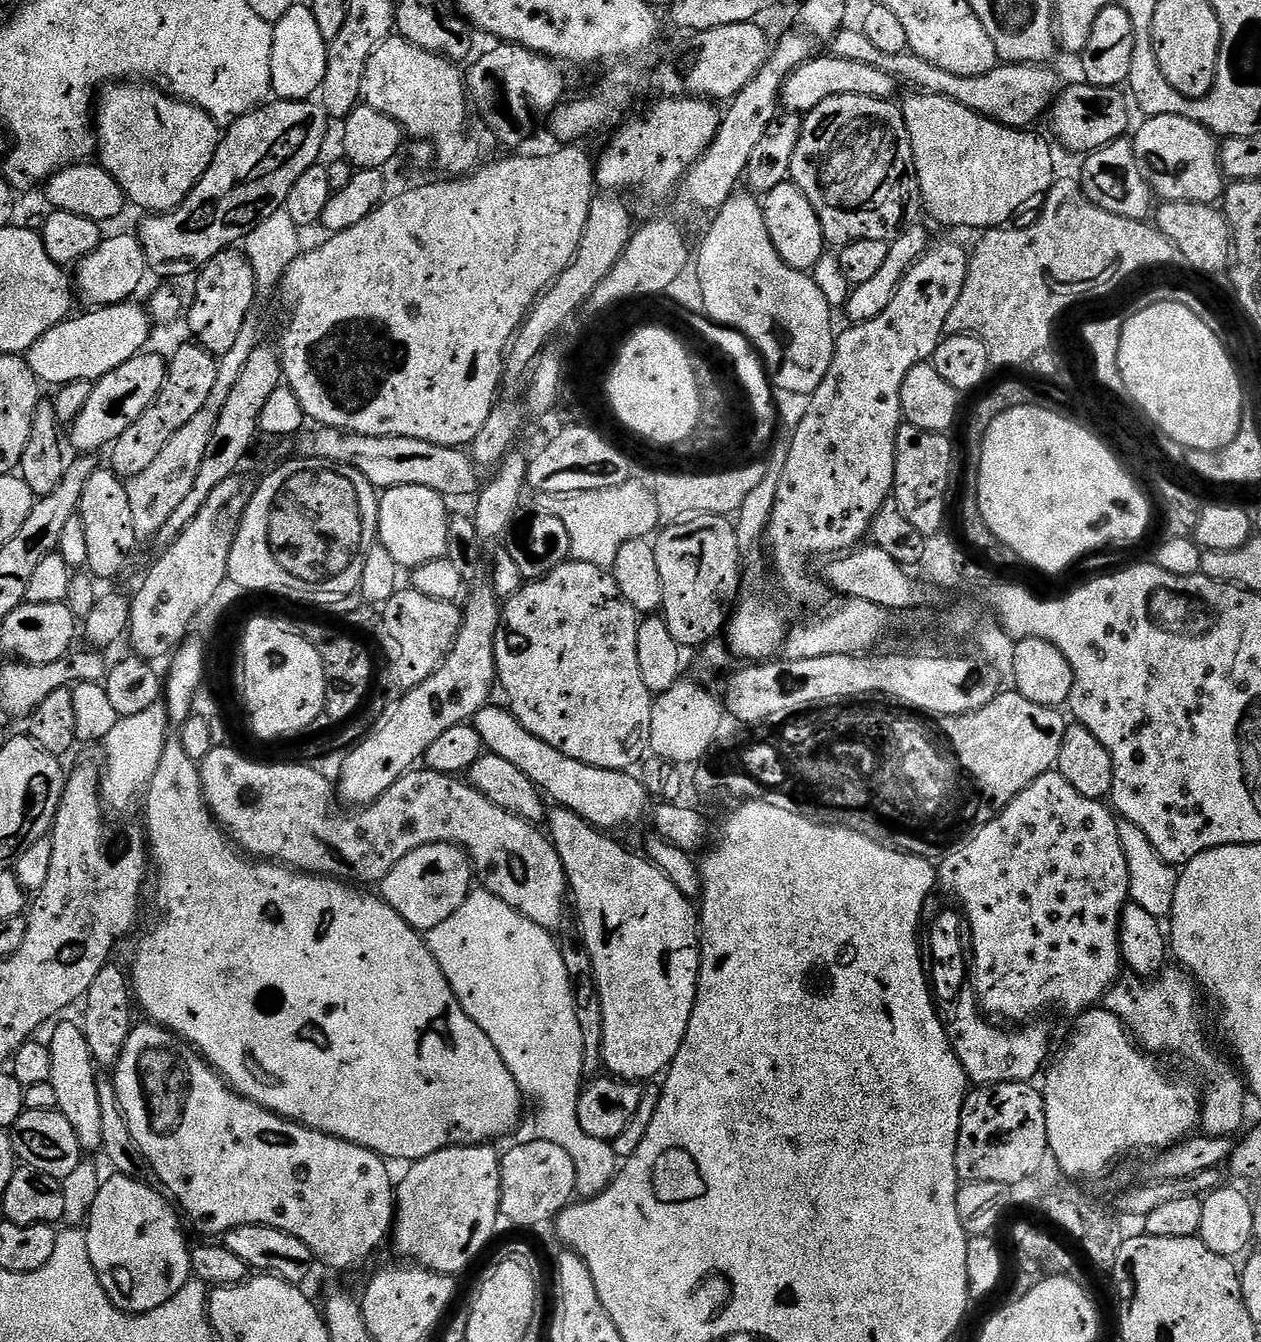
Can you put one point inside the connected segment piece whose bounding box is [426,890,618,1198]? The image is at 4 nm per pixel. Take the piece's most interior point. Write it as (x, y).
(508, 974)

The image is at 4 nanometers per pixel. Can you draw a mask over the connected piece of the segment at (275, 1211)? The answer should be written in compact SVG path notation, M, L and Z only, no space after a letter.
M151 1022L137 1023L132 1029L130 1038L126 1038L126 1046L114 1069L116 1097L120 1103L122 1114L130 1126L130 1134L136 1143L136 1151L146 1163L152 1167L152 1172L165 1184L167 1195L182 1209L183 1215L188 1216L204 1232L223 1234L247 1224L261 1224L264 1228L277 1228L286 1234L298 1237L312 1251L313 1257L332 1268L352 1268L360 1264L384 1239L389 1239L394 1228L394 1179L388 1173L389 1165L383 1156L357 1144L339 1140L336 1136L327 1136L325 1132L315 1132L277 1116L275 1112L258 1106L252 1100L246 1099L239 1092L233 1092L231 1087L218 1075L215 1068L184 1039L175 1032L161 1028Z

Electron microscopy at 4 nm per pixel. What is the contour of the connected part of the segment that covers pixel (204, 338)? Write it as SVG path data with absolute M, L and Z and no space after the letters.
M231 247L226 251L216 254L210 262L201 268L197 275L196 294L192 306L186 312L188 324L191 330L197 335L197 341L213 356L219 358L224 356L228 350L233 348L238 335L241 334L242 325L250 318L251 308L254 304L254 298L257 299L258 291L256 289L255 272L251 262L246 257L243 249Z

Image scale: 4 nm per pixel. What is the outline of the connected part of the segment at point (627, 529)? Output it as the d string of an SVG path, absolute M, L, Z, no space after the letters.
M633 478L622 486L606 490L547 497L547 511L562 518L566 531L570 533L571 559L611 570L614 558L618 558L618 550L622 550L626 542L651 537L661 527L656 496L647 483L639 484L638 480Z

